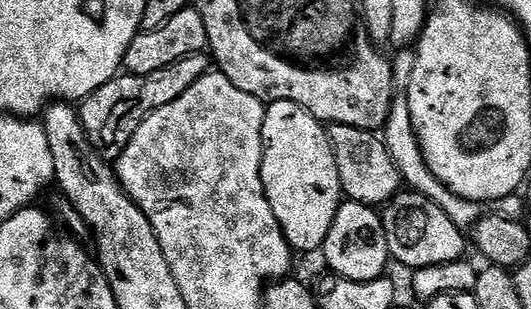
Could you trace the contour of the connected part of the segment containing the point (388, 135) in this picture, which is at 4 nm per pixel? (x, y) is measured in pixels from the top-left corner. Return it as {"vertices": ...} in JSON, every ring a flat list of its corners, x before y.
{"vertices":[[408,47,398,50,394,55,396,56,393,57,395,98,391,101,387,124,381,130,381,136,387,145,389,155,393,159,393,163,397,163,399,173,403,177,403,184,408,190,420,193,425,199,437,203,437,207,441,207,441,211,445,211,445,215,449,215,449,219,453,219,457,228,464,231,470,230,489,213,488,206,481,201,461,199,461,195,449,191,449,187,445,187,445,183,441,183,437,179,437,175,433,175,433,171,429,171,429,163,425,163,423,148,419,146,417,131,413,127,413,115,409,115,409,99,407,98,407,88,410,81,413,80,413,67,417,67,415,49]]}

